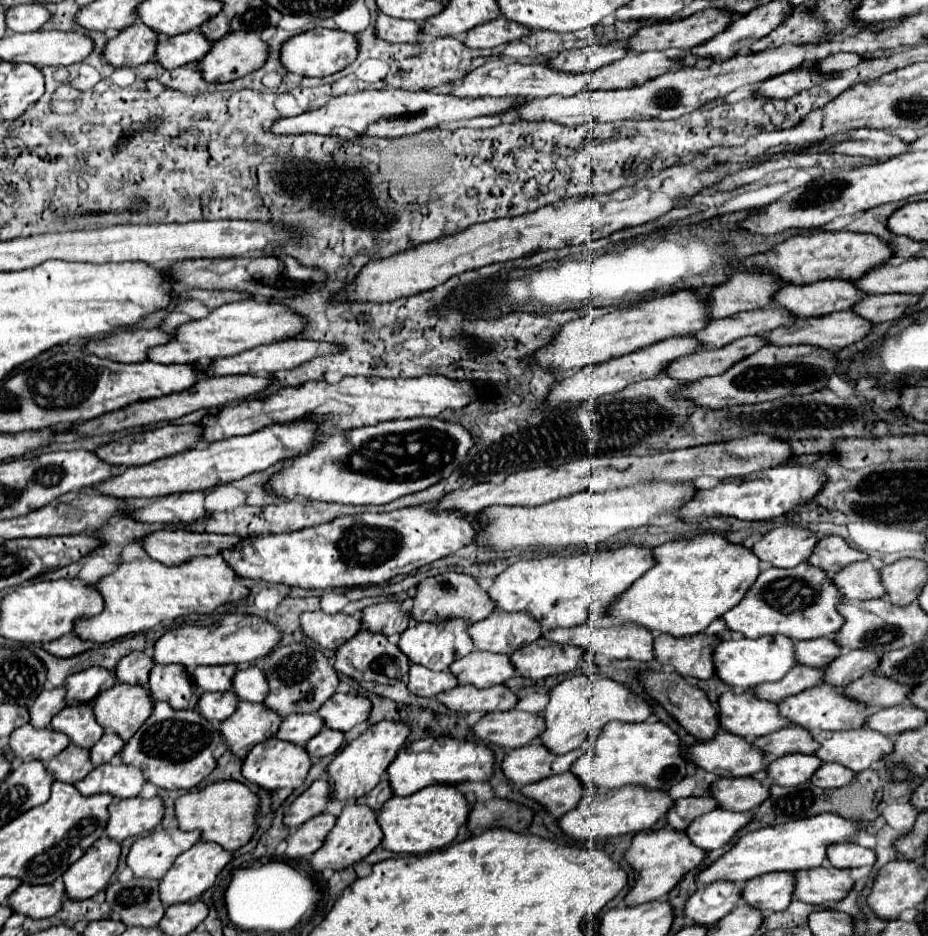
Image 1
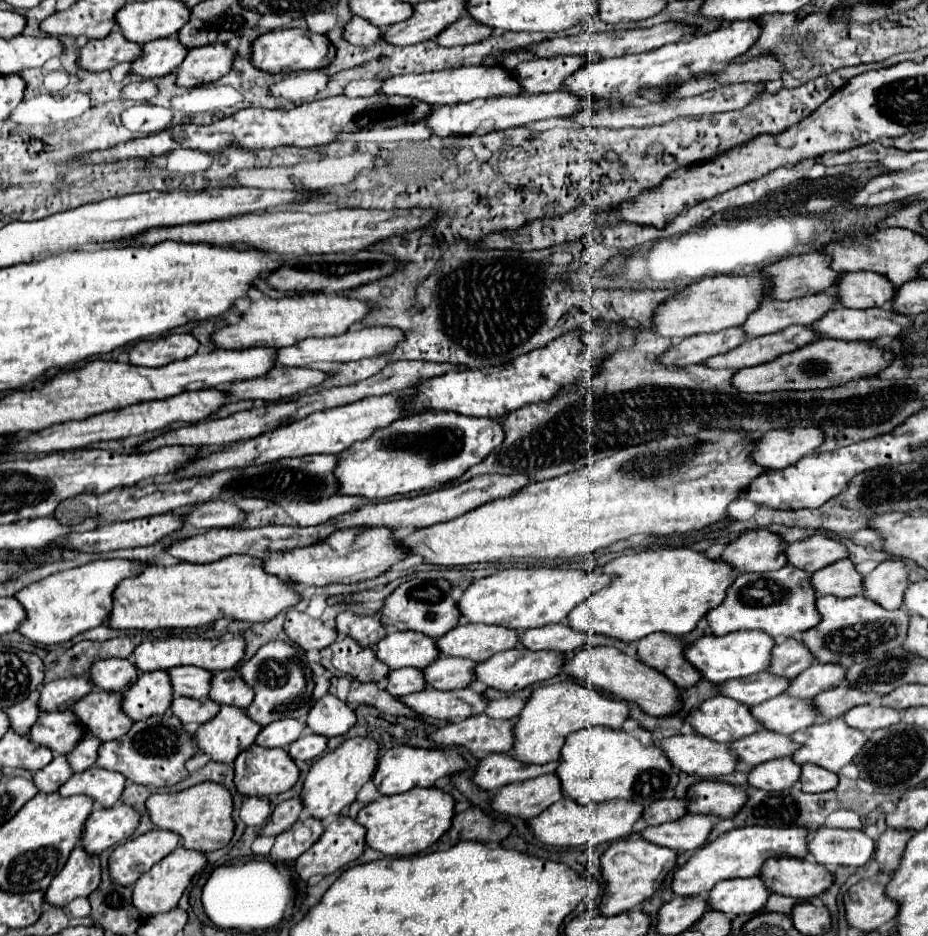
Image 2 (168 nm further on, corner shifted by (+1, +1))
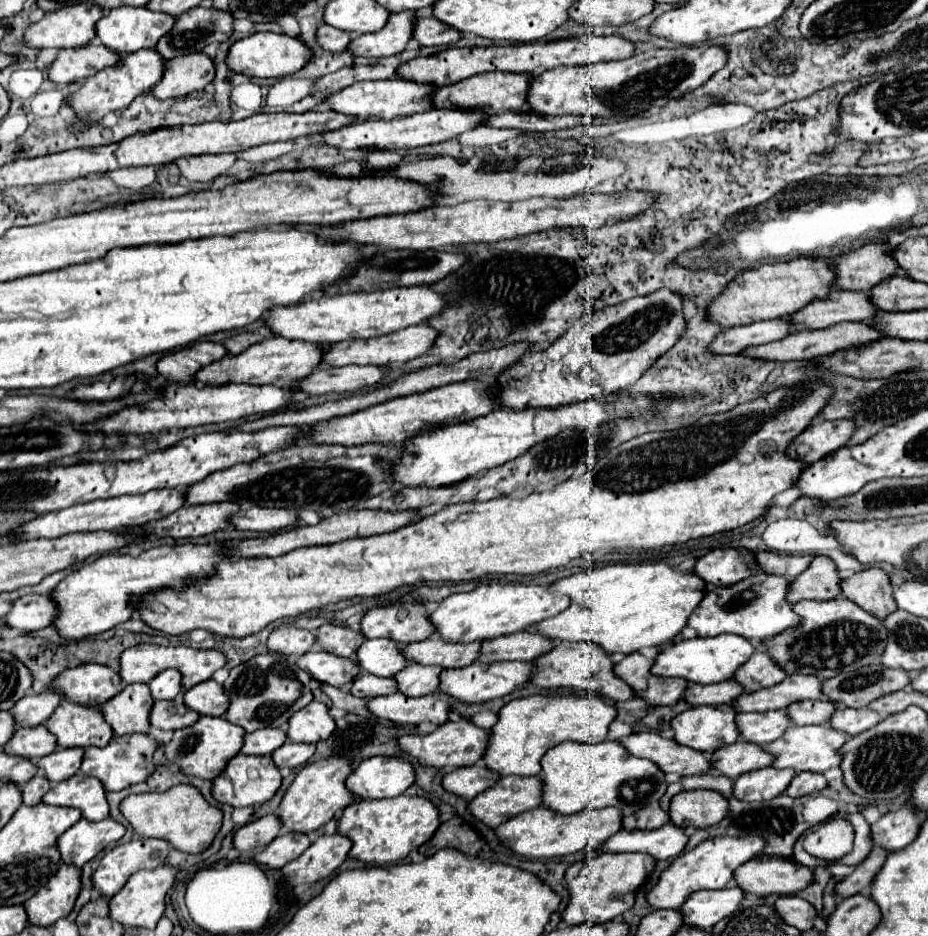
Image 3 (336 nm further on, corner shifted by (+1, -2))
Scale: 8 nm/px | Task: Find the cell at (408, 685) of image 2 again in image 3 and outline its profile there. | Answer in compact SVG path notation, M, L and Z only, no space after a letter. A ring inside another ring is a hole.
M358 674L352 680L350 694L358 698L376 698L376 696L386 696L396 692L396 682L394 678L376 678L372 674Z

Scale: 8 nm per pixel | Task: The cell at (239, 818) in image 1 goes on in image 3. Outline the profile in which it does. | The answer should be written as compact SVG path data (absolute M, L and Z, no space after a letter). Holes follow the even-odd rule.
M188 784L174 786L166 792L148 792L148 794L130 794L120 804L122 816L134 828L134 834L140 838L162 838L174 850L196 854L206 850L216 832L222 826L222 812L208 804L202 794Z

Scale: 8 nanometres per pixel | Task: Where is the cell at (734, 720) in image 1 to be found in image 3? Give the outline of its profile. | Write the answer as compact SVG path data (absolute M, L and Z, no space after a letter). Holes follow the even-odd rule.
M698 706L672 718L674 740L682 746L714 752L740 738L732 706Z

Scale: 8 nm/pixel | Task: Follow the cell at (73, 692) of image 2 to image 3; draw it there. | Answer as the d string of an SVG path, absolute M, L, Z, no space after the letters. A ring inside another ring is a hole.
M58 692L32 694L32 696L20 698L20 702L16 702L16 706L12 706L10 712L14 716L16 726L34 728L50 718L50 714L56 710L60 700L62 700L62 696Z

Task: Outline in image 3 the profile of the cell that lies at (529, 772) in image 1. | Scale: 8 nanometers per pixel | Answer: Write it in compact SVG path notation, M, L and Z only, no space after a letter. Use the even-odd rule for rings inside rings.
M474 764L468 768L456 768L456 770L448 772L442 778L442 786L444 786L444 790L448 790L450 794L454 794L458 798L472 800L476 794L484 792L496 780L498 780L498 776L492 774L492 770L488 770L482 764Z

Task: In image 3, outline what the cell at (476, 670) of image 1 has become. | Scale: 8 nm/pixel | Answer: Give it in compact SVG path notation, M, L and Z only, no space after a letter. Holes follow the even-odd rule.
M408 664L400 674L394 674L392 678L398 684L398 692L408 696L426 696L438 690L440 686L440 666L420 666L420 664Z

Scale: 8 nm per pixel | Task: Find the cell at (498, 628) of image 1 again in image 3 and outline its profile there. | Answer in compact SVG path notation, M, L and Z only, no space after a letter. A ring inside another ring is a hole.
M428 638L422 642L412 642L402 648L402 654L408 662L424 666L442 666L442 668L462 668L476 662L482 642L472 644L448 644L440 638Z

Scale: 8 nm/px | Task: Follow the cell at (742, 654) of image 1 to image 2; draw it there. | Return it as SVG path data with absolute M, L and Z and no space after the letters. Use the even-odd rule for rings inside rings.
M736 631L728 635L704 635L696 643L688 645L686 659L712 683L720 685L730 679L742 679L760 671L766 671L772 661L772 647L774 639L770 635L764 635L764 631Z

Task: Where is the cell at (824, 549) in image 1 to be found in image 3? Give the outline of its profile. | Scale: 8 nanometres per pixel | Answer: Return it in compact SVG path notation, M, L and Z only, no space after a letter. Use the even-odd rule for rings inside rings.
M758 552L756 564L766 574L778 574L786 578L796 578L800 572L808 568L814 556L790 556L790 554L778 554L778 552Z

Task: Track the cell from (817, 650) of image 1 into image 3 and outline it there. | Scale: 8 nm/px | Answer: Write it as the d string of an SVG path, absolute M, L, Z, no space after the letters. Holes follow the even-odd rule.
M756 650L744 666L740 666L740 672L736 670L736 682L744 686L744 692L756 692L774 684L780 684L786 678L786 672L778 668L778 664L766 654Z

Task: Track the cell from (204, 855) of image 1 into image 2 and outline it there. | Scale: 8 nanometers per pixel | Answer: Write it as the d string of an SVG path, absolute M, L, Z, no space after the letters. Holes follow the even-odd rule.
M178 847L176 851L172 851L168 857L164 857L160 863L156 863L148 873L144 873L132 889L132 901L134 905L146 915L158 915L158 913L166 913L170 909L174 909L182 897L182 893L186 891L186 887L192 883L192 879L208 865L208 859L204 853L192 851L192 849L184 849Z

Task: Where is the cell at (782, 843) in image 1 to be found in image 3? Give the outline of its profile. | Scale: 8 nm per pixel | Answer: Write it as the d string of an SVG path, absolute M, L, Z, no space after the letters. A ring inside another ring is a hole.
M718 836L718 838L704 840L694 850L674 858L674 862L660 874L658 884L646 894L646 902L652 908L678 910L686 902L688 894L696 890L720 890L728 886L734 878L734 870L744 862L748 862L750 858L762 854L762 848L764 848L764 840L758 836L740 836L740 838Z

